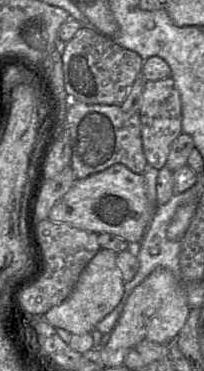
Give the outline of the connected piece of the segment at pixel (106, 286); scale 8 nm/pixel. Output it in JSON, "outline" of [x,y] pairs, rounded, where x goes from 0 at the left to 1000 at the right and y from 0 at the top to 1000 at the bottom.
{"outline":[[[490,668],[397,733],[343,795],[289,822],[221,844],[221,857],[270,884],[294,881],[348,900],[446,898],[471,876],[593,811],[613,760],[569,714],[569,687],[549,674]]]}

